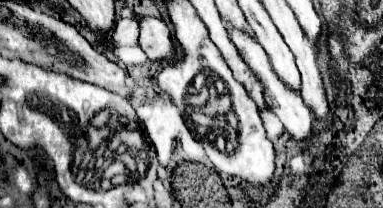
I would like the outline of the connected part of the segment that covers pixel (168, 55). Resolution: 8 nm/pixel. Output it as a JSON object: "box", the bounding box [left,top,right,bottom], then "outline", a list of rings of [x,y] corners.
{"box":[138,17,174,61],"outline":[[[138,17],[140,21],[140,35],[138,45],[148,55],[150,61],[174,59],[174,43],[168,25],[156,17]]]}

